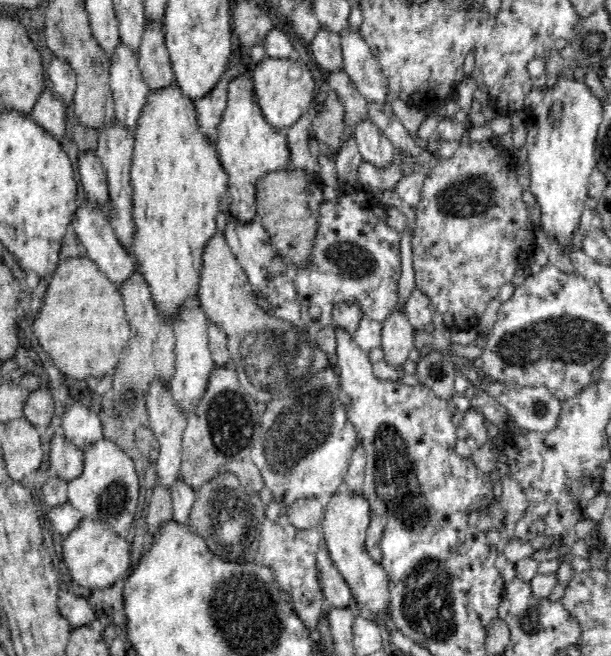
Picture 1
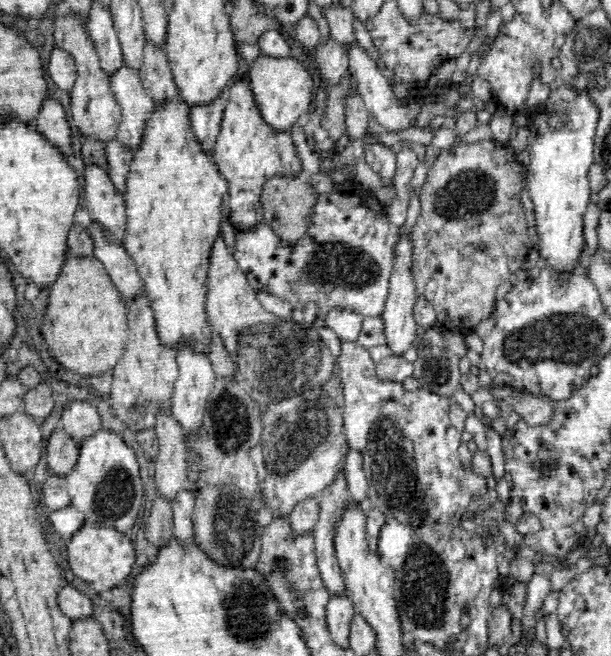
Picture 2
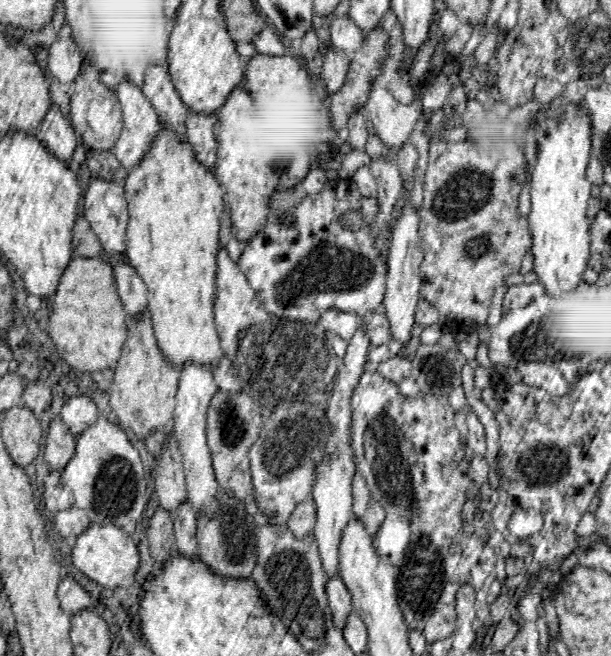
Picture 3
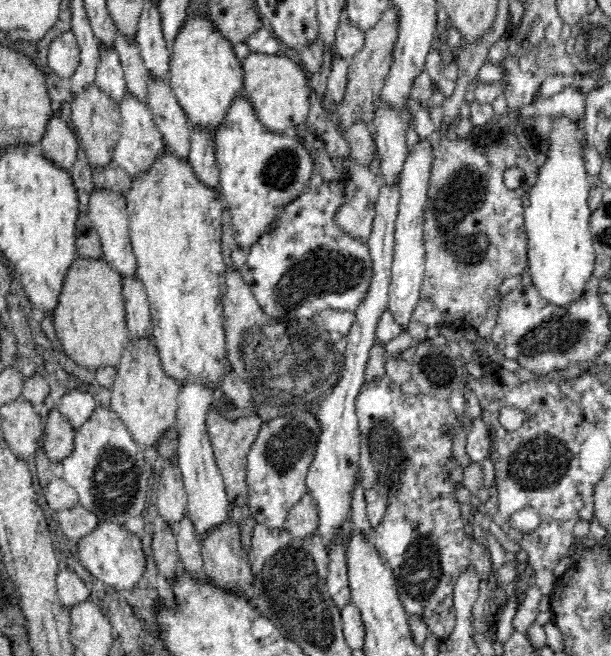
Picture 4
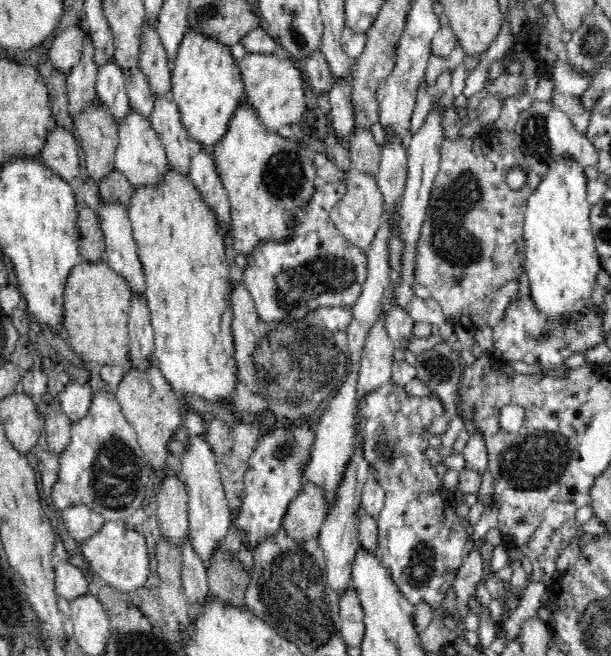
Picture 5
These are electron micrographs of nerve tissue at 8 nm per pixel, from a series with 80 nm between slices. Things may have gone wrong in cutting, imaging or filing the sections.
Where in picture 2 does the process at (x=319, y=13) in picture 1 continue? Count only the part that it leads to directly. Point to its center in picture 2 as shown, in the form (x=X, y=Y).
(x=340, y=18)

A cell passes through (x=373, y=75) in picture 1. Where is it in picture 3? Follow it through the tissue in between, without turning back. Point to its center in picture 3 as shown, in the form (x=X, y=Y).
(x=394, y=121)

